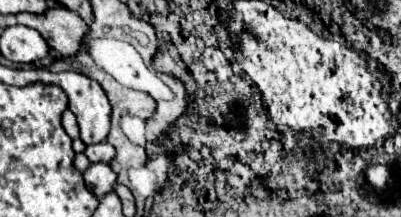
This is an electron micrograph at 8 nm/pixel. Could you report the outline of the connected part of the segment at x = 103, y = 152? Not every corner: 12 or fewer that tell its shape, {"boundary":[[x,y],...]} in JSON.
{"boundary":[[108,142],[86,146],[90,162],[110,162],[116,150]]}

